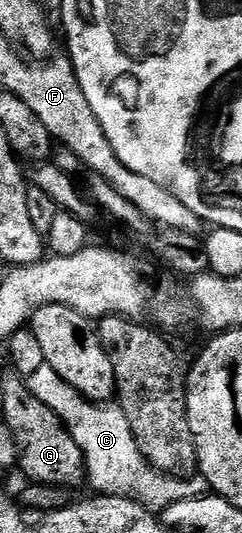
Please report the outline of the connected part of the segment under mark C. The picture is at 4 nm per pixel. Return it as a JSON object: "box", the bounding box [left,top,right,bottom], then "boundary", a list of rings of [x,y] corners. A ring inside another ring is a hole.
{"box":[27,365,210,512],"boundary":[[[46,365],[28,375],[27,385],[40,402],[47,404],[51,412],[60,416],[61,423],[83,452],[88,485],[93,485],[98,495],[130,498],[137,505],[144,506],[146,511],[160,512],[171,508],[171,504],[210,493],[209,481],[199,472],[192,476],[174,476],[162,474],[149,465],[149,461],[135,444],[131,424],[127,424],[127,416],[121,411],[120,405],[90,402]]]}

